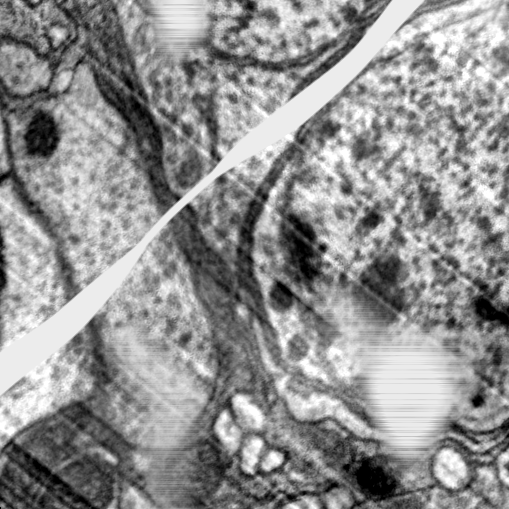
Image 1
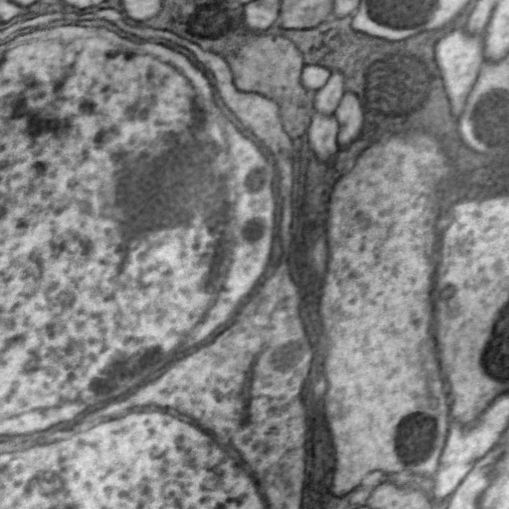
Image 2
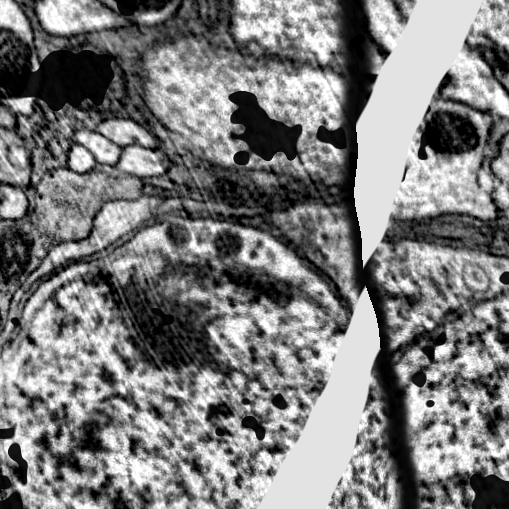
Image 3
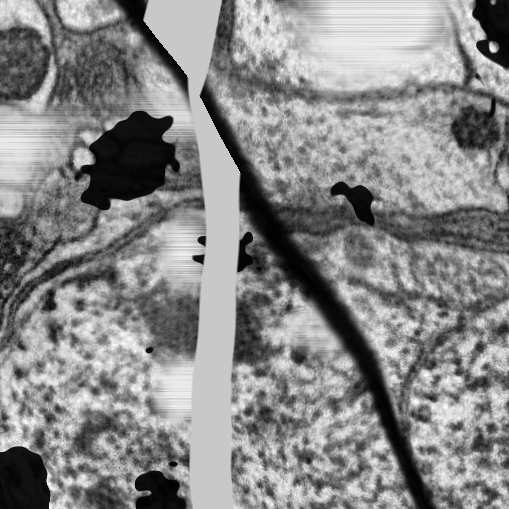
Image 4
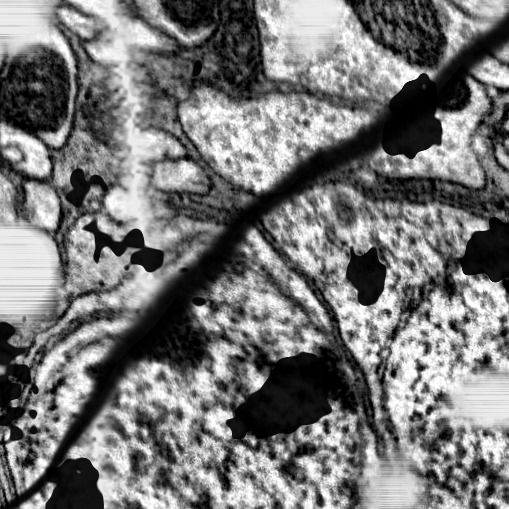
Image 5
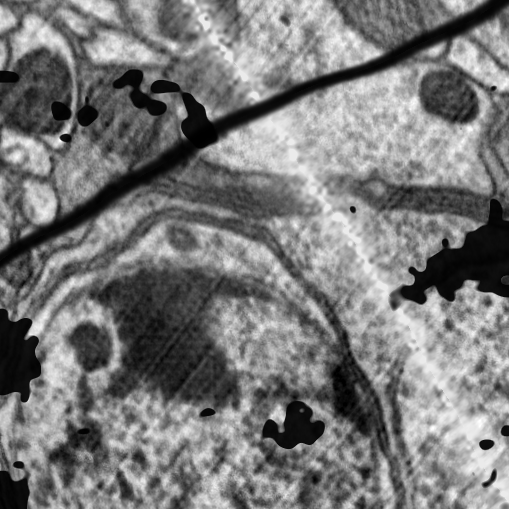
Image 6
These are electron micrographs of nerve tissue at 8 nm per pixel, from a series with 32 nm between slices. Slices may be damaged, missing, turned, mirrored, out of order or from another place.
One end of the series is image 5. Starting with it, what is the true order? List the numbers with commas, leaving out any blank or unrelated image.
5, 6, 2, 3, 4, 1

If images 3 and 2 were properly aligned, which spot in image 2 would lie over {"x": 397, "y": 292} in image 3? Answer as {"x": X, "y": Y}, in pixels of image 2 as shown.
{"x": 251, "y": 408}

